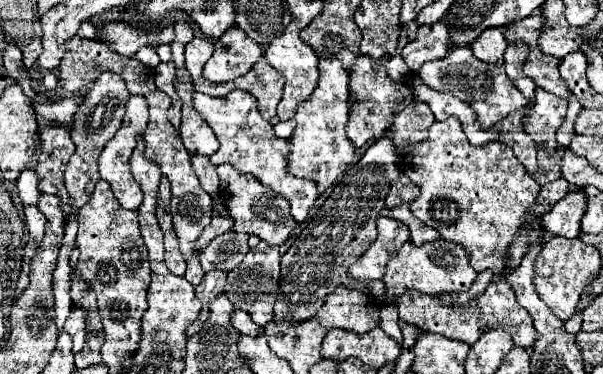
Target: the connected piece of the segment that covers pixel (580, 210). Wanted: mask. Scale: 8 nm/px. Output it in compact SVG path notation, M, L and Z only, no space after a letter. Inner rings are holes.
M573 190L563 200L559 200L551 208L551 212L547 212L541 218L541 226L555 236L577 238L581 230L581 218L585 212L587 212L587 196L581 190Z

